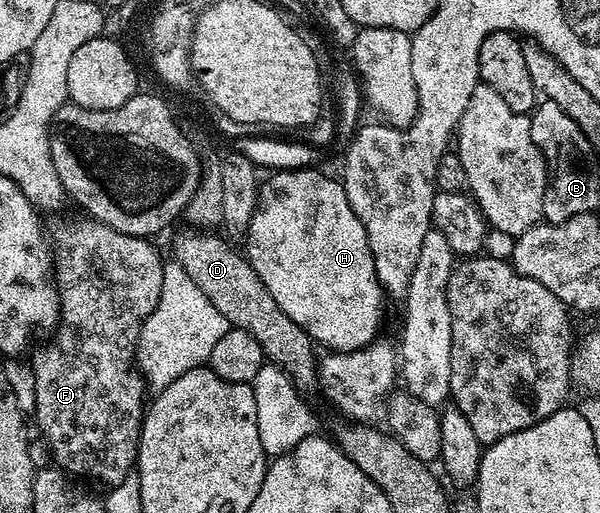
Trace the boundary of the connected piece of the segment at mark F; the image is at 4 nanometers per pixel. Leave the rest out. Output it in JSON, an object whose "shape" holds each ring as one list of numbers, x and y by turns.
{"shape":[[78,215,71,221,62,221,52,229,52,273,56,278,58,287,58,308,60,310,60,320,53,330,50,342,43,349,35,348,34,353,34,421,38,424,38,429,42,432,42,437,46,440,46,445,50,448,50,453,54,456,53,464,67,475,78,477,91,477,94,481,99,481,105,487,118,485,127,477,131,476,138,459,138,436,142,430,142,419,144,410,148,405,148,386,141,373,138,372,134,364,138,352,138,336,142,330,142,325,146,322,146,317,157,305,162,287,164,285,164,258,158,254,158,249,153,244,153,240,145,237,133,237,127,233,116,231,108,227,102,221,96,221,89,215]]}

